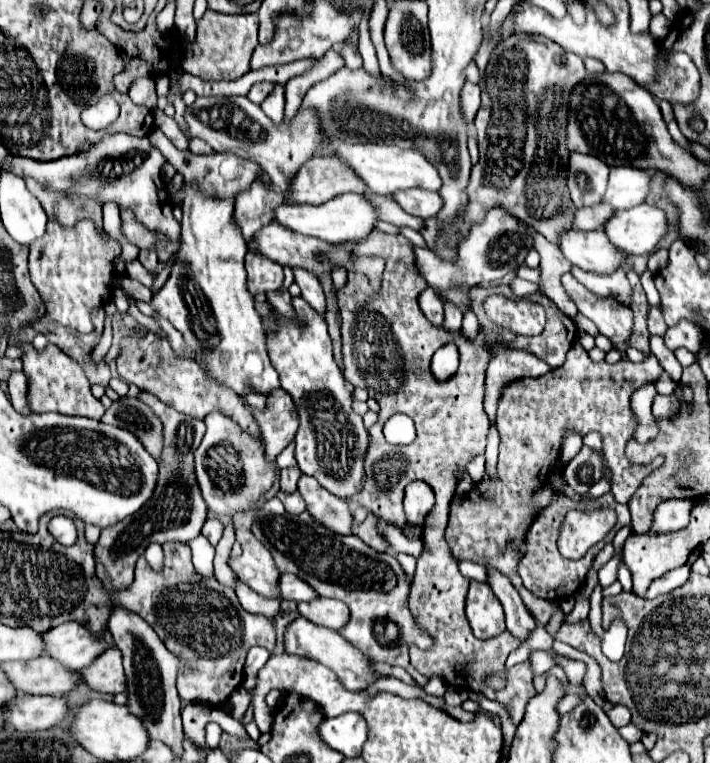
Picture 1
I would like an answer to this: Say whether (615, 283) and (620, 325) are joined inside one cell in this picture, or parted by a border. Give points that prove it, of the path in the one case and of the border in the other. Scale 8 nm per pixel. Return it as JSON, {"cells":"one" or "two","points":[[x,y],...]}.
{"cells":"two","points":[[571,272],[579,283],[582,283],[597,297],[613,298],[621,303],[621,305],[630,306]]}

